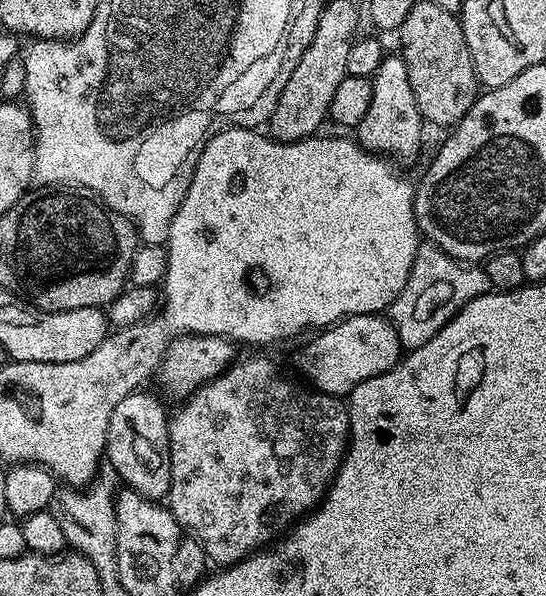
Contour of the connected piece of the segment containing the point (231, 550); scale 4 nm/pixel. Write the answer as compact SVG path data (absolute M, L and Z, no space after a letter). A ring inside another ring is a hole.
M259 355L253 356L252 359L241 359L232 362L231 366L221 372L216 379L202 383L194 393L182 400L181 405L176 406L179 408L175 412L173 410L170 412L167 425L169 449L171 450L171 488L167 494L166 502L169 504L175 520L191 532L195 536L195 540L203 546L203 553L208 560L212 564L219 563L215 565L230 565L241 562L248 555L253 555L256 551L266 548L272 542L271 535L275 535L274 537L282 536L292 524L314 511L319 506L323 496L327 494L331 480L335 478L340 465L343 463L351 433L349 407L342 398L326 395L307 385L298 387L297 384L282 379L271 359L262 359Z

